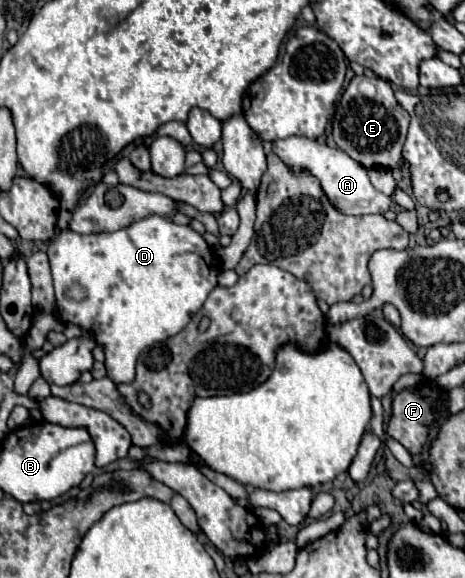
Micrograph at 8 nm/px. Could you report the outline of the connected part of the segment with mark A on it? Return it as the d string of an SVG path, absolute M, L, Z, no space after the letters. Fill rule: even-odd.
M289 137L289 139L277 139L273 141L273 153L277 157L281 157L281 161L295 173L309 173L313 175L321 189L325 191L327 199L331 201L331 205L343 213L343 215L369 215L369 213L387 213L389 205L391 205L391 197L383 195L381 191L377 191L371 181L369 181L369 173L365 167L361 167L357 161L349 159L349 155L345 155L341 149L337 147L327 147L325 143L321 145L315 139L309 137Z

